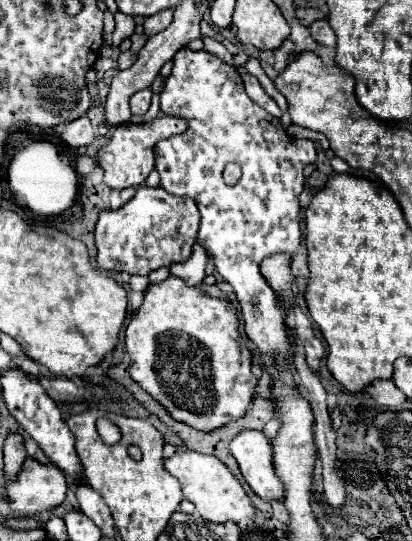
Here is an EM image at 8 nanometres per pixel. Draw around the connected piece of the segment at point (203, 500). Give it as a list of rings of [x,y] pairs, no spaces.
[[[176,450],[170,458],[164,458],[164,468],[174,478],[178,478],[184,498],[188,498],[196,506],[196,512],[204,520],[210,520],[210,522],[230,522],[230,520],[232,522],[244,522],[244,520],[254,518],[256,510],[254,510],[250,498],[246,496],[244,488],[240,486],[236,476],[226,468],[226,464],[222,464],[216,456],[198,454],[192,450]]]

